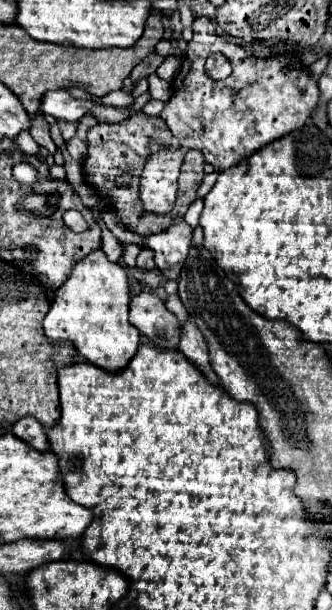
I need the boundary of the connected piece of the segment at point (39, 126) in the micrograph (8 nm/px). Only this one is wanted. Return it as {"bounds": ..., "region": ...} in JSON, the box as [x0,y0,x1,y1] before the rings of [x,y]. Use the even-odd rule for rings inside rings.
{"bounds":[29,112,57,154],"region":[[[37,112],[37,114],[31,116],[29,120],[31,120],[31,136],[33,136],[33,140],[35,140],[39,146],[43,146],[47,152],[55,154],[57,146],[53,144],[51,136],[49,136],[49,124],[47,124],[43,112]]]}

